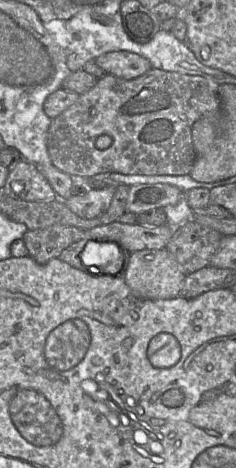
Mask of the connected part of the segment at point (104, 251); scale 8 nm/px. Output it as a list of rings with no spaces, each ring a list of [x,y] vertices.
[[[88,241],[81,261],[92,274],[118,275],[124,263],[123,250],[112,241]]]

